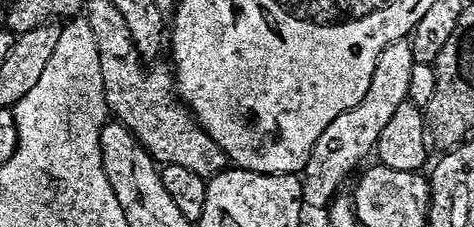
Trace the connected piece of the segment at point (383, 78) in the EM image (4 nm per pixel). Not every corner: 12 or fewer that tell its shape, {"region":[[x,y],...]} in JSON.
{"region":[[388,45],[367,95],[323,127],[301,177],[328,206],[409,96],[413,46]]}

